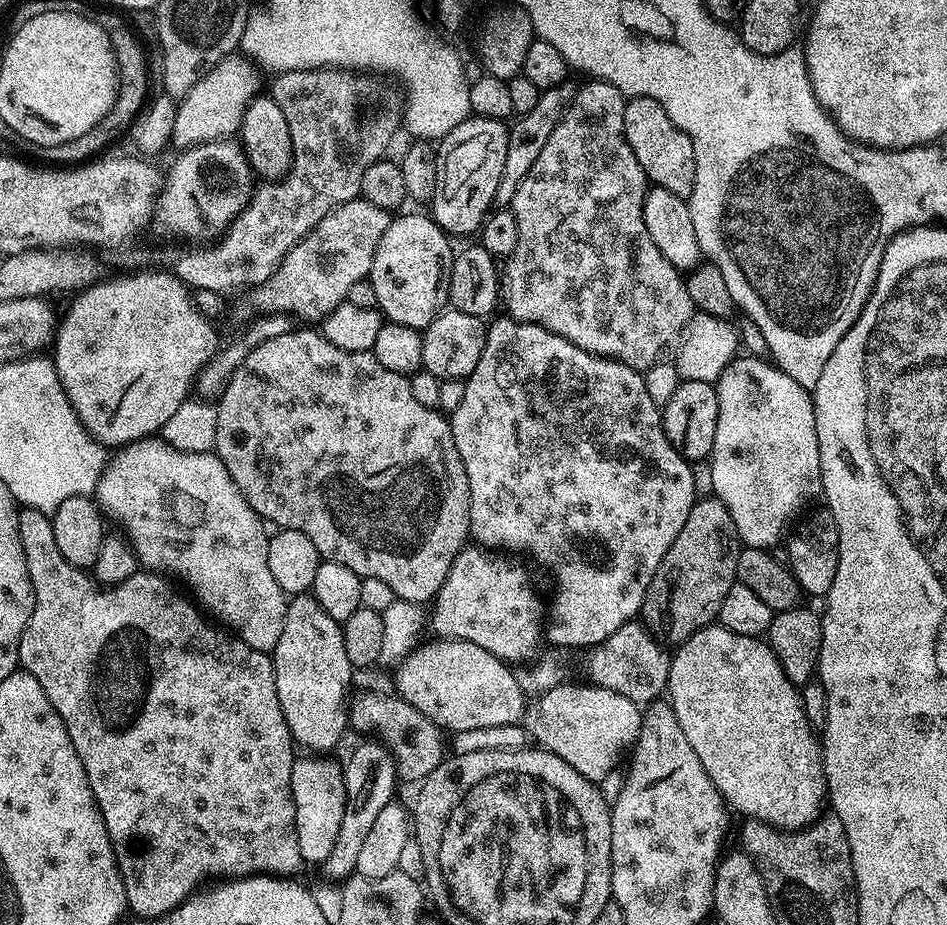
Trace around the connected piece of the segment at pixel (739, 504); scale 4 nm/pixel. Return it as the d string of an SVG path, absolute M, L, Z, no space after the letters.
M747 354L737 355L729 362L714 385L718 418L710 455L712 491L716 499L726 506L726 510L730 510L730 518L734 518L741 545L775 549L775 544L785 539L793 521L805 511L803 508L815 496L821 495L824 486L820 477L818 430L812 392L798 386L798 382L794 382L794 378L790 378L790 374L786 374L775 363Z

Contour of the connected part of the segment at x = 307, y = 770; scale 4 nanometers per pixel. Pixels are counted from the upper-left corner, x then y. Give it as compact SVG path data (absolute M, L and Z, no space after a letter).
M293 759L292 797L301 861L305 865L323 865L324 860L330 858L330 852L334 850L338 829L342 827L342 814L346 814L348 791L344 785L343 767L332 760L315 764L312 760Z

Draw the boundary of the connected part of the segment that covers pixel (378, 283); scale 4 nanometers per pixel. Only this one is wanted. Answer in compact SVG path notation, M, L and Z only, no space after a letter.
M412 212L409 216L399 216L392 219L386 234L382 234L374 250L374 262L370 266L367 279L372 281L374 290L378 293L376 308L391 323L423 330L428 327L435 316L445 311L449 303L448 291L450 290L450 270L454 248L448 245L449 237L437 226L431 215L419 216L418 213Z

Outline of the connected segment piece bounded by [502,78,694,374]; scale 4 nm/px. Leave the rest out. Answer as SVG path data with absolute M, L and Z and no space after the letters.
M595 78L589 84L577 87L576 96L569 102L564 117L554 126L554 134L542 146L542 154L534 158L534 166L530 166L530 174L522 178L522 186L514 194L511 210L514 218L518 218L518 246L514 246L514 254L510 254L502 264L502 304L507 315L513 320L521 320L527 324L537 324L596 356L607 356L612 360L620 360L626 366L644 373L650 366L661 363L667 348L675 349L680 344L685 328L692 320L694 309L690 302L690 294L684 285L685 277L681 269L675 268L666 258L662 258L662 250L650 242L650 234L646 234L646 222L642 222L642 206L644 196L650 187L648 177L644 175L642 166L638 166L638 158L634 158L634 150L630 150L630 142L626 142L622 114L626 97L612 84Z

